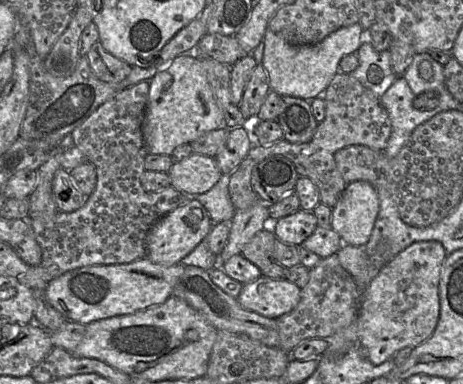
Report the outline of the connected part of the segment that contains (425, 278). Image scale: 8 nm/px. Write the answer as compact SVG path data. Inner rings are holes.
M437 241L416 242L389 261L363 290L356 320L358 340L369 351L368 360L380 365L402 348L416 347L434 332L439 311L439 282L447 252Z

